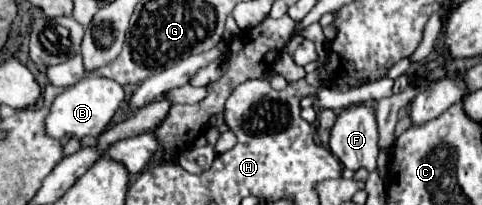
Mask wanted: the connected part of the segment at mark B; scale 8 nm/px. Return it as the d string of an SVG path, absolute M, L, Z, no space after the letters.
M87 76L81 82L73 84L71 88L65 88L51 104L49 116L45 120L45 132L51 138L61 138L61 136L73 136L73 138L83 138L83 136L101 136L119 110L119 104L123 102L123 88L109 78L99 78L99 76Z

